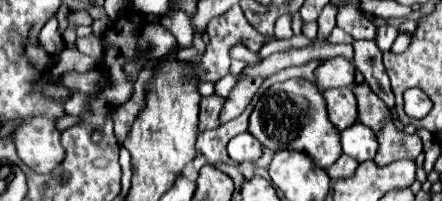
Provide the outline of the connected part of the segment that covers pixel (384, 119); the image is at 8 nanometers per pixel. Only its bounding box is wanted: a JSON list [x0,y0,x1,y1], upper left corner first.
[353,82,423,166]

